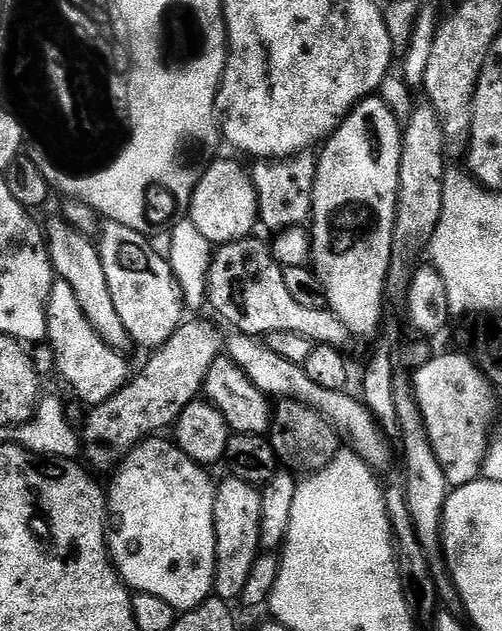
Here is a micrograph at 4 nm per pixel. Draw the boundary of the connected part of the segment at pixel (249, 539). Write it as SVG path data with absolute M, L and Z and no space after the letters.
M234 478L219 480L215 490L215 577L213 592L220 600L235 602L240 599L246 580L250 578L259 547L259 518L263 497L254 484Z

